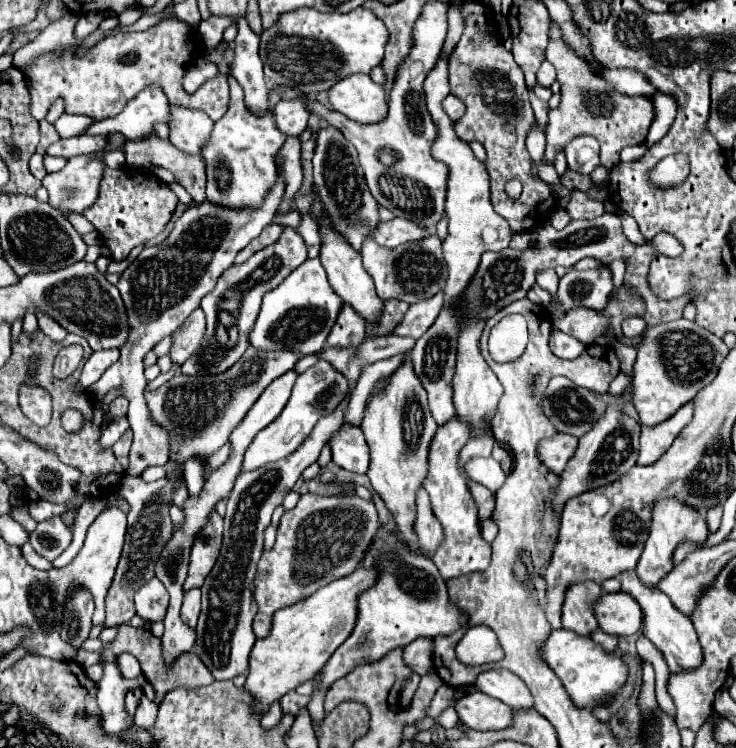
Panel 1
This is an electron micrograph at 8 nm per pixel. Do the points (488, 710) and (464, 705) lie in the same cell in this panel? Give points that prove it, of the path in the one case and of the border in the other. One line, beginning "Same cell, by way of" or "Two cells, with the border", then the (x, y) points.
Same cell, by way of (473, 706)

